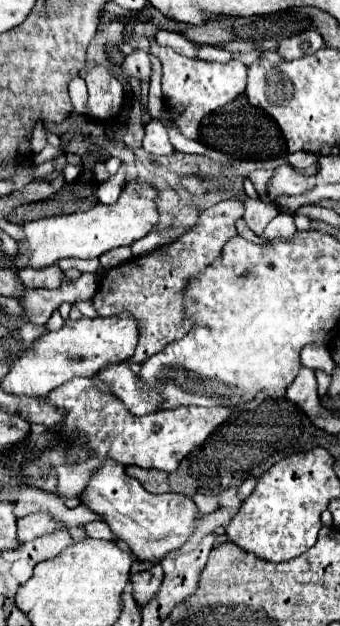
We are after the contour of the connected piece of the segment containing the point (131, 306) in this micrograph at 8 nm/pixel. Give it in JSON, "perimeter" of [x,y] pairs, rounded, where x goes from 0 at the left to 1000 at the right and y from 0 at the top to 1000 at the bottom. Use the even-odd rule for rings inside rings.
{"perimeter":[[[668,316],[626,332],[609,332],[609,339],[591,342],[574,367],[532,383],[479,393],[432,409],[391,412],[344,428],[315,431],[315,438],[297,441],[291,463],[274,473],[274,486],[291,505],[344,505],[356,498],[379,498],[409,521],[409,550],[374,581],[421,581],[421,575],[474,562],[485,550],[526,543],[550,527],[562,527],[538,492],[556,438],[591,435],[650,409],[668,383],[697,377],[691,355],[715,348],[715,339],[721,332],[703,316]]]}

